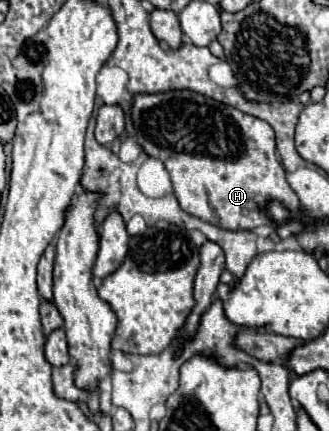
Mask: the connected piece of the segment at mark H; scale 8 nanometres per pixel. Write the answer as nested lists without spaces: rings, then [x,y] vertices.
[[[185,89],[133,95],[131,119],[137,133],[135,135],[137,143],[149,157],[163,161],[165,169],[169,171],[175,197],[183,207],[183,211],[213,225],[219,225],[223,229],[235,229],[235,231],[253,229],[259,225],[271,225],[271,221],[263,213],[265,203],[271,199],[281,201],[293,215],[301,211],[295,191],[285,181],[285,169],[275,159],[275,133],[271,125],[267,125],[265,121],[241,113],[235,107],[227,107],[227,117],[225,117],[223,103]]]

